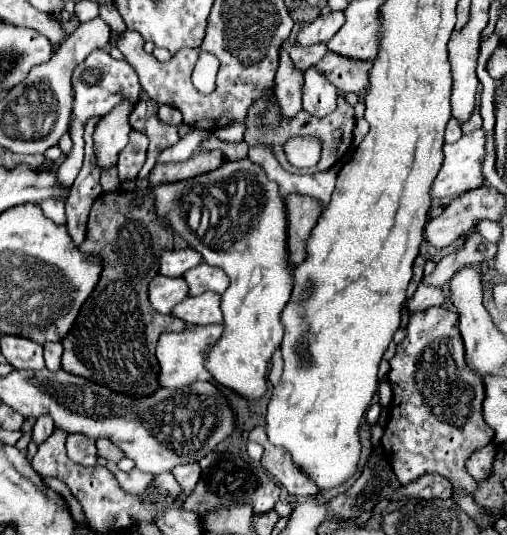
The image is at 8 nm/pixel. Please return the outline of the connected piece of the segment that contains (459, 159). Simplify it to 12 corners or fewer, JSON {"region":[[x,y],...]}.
{"region":[[485,130],[443,146],[431,198],[483,186]]}

